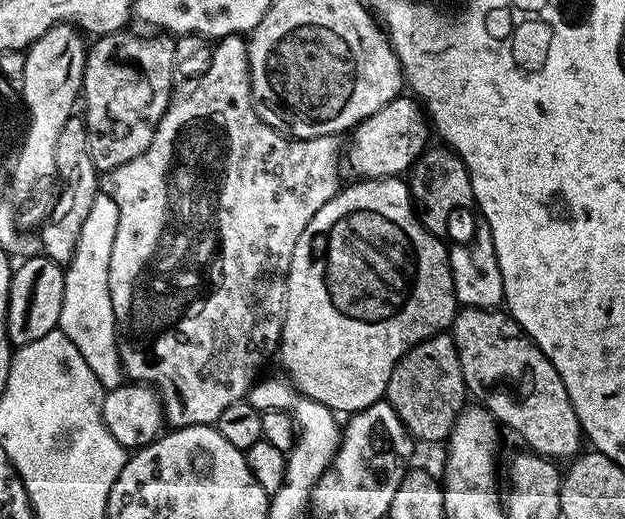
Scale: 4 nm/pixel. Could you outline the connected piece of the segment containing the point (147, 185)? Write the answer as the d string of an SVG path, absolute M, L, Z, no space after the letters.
M229 35L217 40L213 44L212 54L216 56L216 67L220 67L220 73L216 73L220 79L216 101L204 103L194 99L179 101L177 97L171 98L170 108L156 125L152 145L148 145L140 157L132 157L128 165L120 165L105 172L100 179L100 191L116 201L119 210L116 239L112 244L112 257L108 266L108 289L111 290L112 313L115 314L117 327L119 361L127 380L153 387L158 392L165 422L171 428L217 424L220 413L224 413L228 405L241 403L249 396L251 387L260 375L258 366L273 351L275 354L279 350L282 341L282 326L286 316L286 274L292 265L292 253L296 253L296 241L300 241L300 233L304 233L308 221L312 221L316 212L328 205L328 201L332 201L332 197L339 191L338 166L342 167L344 163L344 143L339 136L291 139L260 121L254 108L254 98L250 96L250 70L246 39L243 36Z

